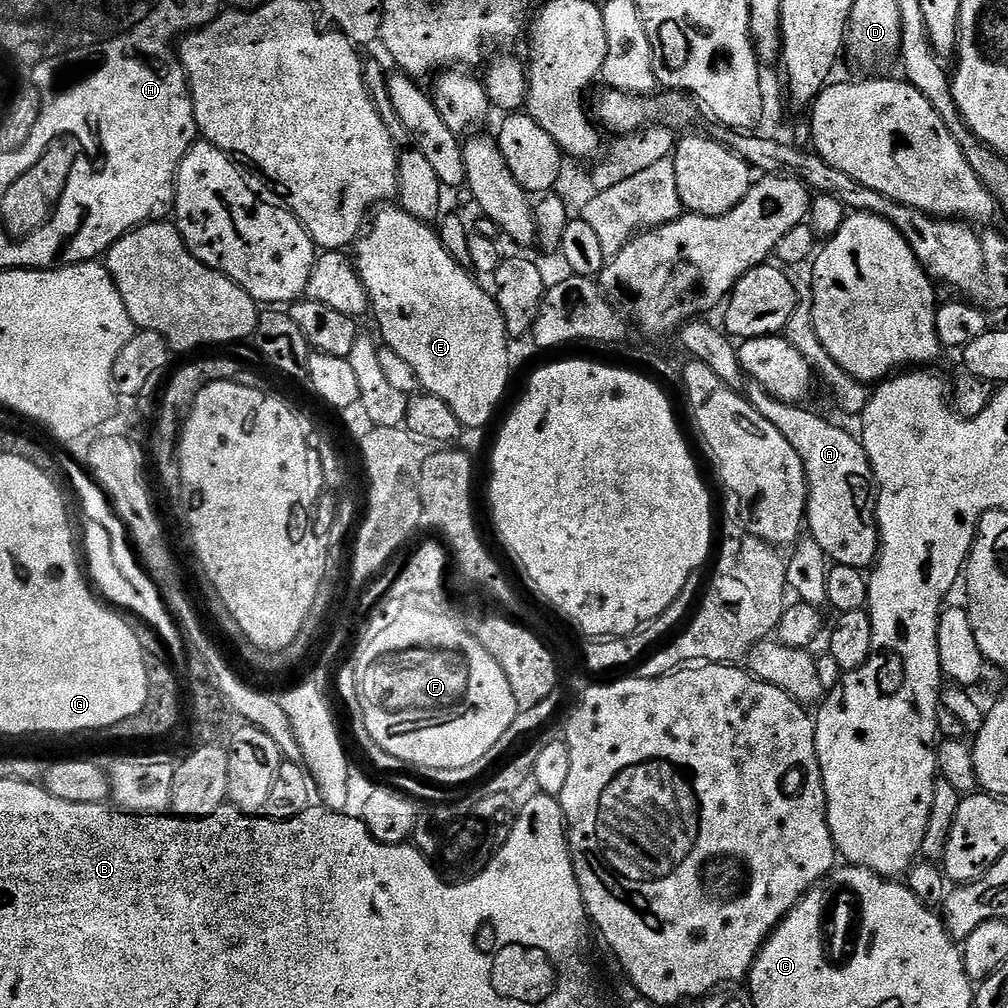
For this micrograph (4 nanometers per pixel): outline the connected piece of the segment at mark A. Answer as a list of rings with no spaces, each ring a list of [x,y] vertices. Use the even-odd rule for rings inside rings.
[[[749,383],[746,398],[798,450],[808,479],[806,528],[810,539],[818,542],[833,565],[871,569],[880,550],[880,527],[876,525],[876,492],[872,467],[863,443],[844,428],[831,424],[808,406],[787,404],[774,398],[762,386]]]

